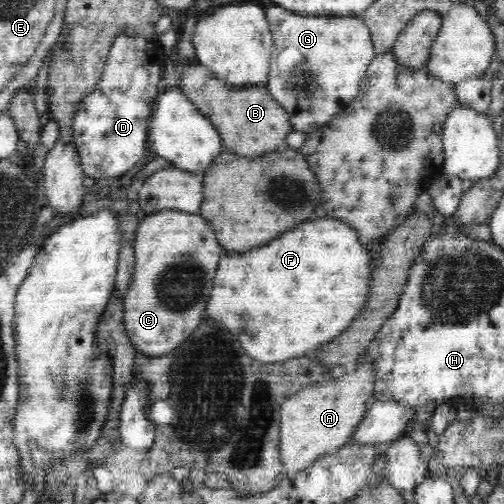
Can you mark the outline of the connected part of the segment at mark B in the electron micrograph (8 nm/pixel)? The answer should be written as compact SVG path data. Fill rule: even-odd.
M186 65L179 68L180 80L178 88L190 99L194 106L202 114L209 118L209 121L222 130L222 138L226 138L226 150L253 159L276 150L286 136L293 130L293 125L289 121L289 114L272 98L267 88L245 88L234 85L222 86L222 82L214 82L206 70L202 70L202 65Z

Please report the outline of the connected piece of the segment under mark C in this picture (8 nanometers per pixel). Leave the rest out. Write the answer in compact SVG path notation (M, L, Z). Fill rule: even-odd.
M176 209L156 211L146 220L142 220L132 248L136 250L134 275L130 289L123 298L126 334L136 352L140 351L152 357L162 356L178 348L180 342L184 342L186 338L194 334L194 330L205 318L210 297L213 296L212 282L217 273L218 260L224 254L224 250L222 246L218 246L218 238L210 234L210 226L202 222L202 216L194 216Z

